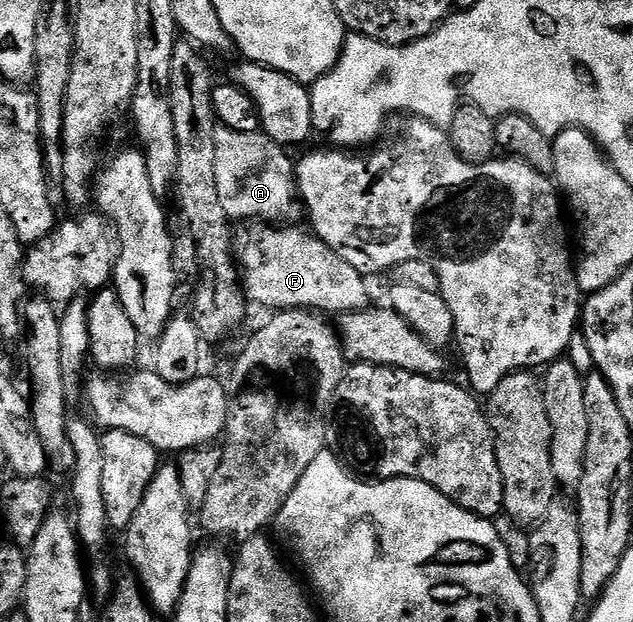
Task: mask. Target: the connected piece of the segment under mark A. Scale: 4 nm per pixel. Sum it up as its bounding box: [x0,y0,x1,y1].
[214,127,302,223]

